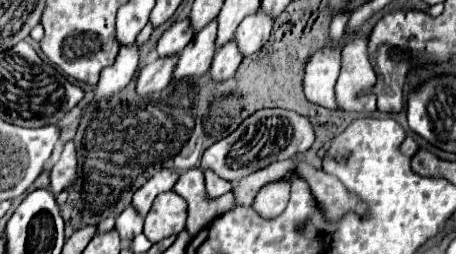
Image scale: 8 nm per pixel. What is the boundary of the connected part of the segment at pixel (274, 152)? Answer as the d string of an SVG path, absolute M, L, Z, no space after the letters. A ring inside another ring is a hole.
M264 108L248 116L232 134L214 142L202 154L202 168L214 170L224 180L244 178L272 162L294 158L300 152L306 152L314 142L314 130L308 118L282 110L282 108Z

